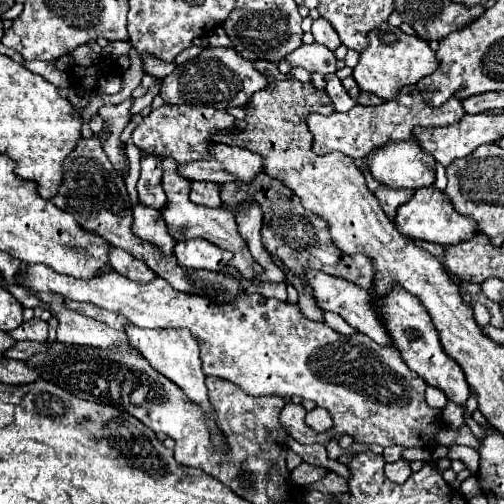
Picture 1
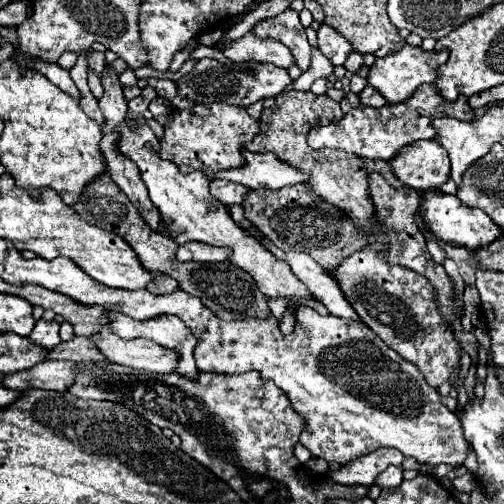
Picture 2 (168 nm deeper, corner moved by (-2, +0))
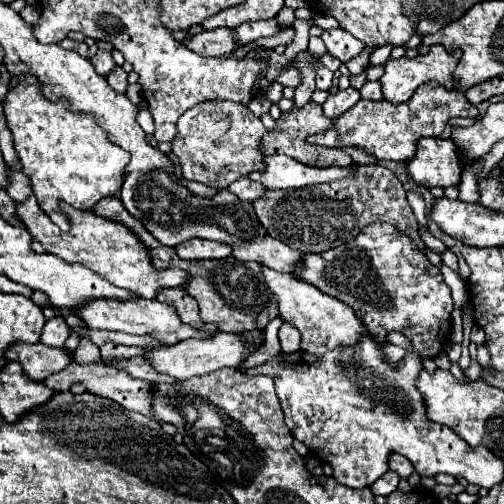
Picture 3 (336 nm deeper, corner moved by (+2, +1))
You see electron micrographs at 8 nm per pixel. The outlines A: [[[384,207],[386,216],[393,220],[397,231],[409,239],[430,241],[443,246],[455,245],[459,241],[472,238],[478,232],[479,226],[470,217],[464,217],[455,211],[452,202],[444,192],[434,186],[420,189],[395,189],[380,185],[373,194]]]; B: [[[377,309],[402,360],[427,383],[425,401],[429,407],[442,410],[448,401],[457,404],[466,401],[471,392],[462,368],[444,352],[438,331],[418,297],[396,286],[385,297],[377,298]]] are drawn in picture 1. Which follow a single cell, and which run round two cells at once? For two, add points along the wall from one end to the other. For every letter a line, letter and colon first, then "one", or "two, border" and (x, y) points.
A: two, border (414, 190), (411, 197), (395, 211), (393, 220)
B: two, border (427, 386), (437, 387), (448, 400)

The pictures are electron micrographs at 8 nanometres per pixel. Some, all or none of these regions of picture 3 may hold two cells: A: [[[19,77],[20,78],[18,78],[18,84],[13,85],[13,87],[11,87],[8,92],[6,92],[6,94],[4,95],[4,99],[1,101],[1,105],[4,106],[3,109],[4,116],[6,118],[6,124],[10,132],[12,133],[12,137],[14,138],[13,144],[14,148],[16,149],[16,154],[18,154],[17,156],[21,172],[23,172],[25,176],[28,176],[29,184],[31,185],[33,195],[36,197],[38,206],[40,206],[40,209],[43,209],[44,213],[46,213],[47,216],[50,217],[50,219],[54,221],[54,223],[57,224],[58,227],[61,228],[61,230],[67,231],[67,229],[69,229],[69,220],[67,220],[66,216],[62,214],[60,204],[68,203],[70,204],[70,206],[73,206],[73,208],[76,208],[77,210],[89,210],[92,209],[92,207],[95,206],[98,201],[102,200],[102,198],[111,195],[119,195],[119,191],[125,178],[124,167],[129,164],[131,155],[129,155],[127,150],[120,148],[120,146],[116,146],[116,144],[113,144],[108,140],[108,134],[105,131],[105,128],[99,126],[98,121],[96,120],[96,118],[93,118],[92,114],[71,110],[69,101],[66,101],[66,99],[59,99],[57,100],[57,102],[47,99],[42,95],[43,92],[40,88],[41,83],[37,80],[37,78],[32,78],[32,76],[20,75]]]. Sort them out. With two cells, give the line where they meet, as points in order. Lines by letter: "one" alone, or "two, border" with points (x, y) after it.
A: one

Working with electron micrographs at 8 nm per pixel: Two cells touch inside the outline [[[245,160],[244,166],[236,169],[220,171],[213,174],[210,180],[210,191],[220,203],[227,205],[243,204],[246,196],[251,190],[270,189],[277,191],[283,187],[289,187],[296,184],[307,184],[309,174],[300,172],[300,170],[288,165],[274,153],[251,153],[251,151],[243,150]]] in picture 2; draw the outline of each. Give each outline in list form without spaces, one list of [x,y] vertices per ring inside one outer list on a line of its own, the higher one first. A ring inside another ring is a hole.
[[[243,150],[244,166],[236,169],[220,171],[213,174],[215,179],[225,179],[241,183],[250,190],[270,189],[277,191],[283,187],[296,184],[307,184],[309,174],[288,165],[274,153],[251,153]]]
[[[211,177],[210,191],[220,203],[227,205],[243,204],[246,196],[250,194],[249,187],[241,183],[234,183],[225,179],[215,179]]]

